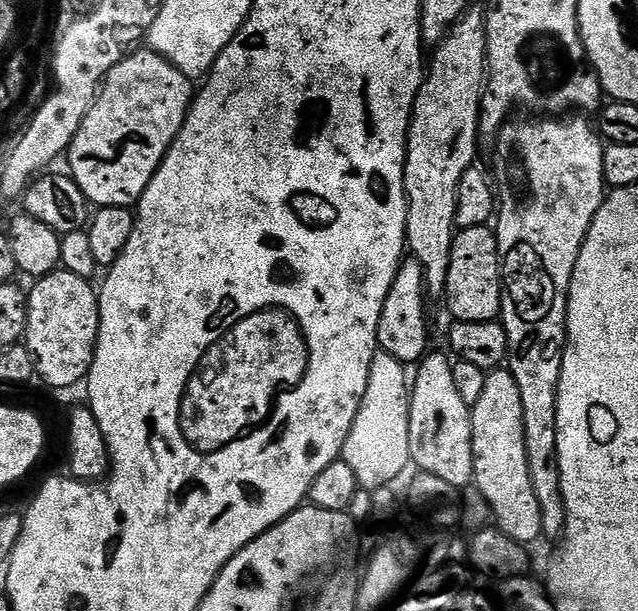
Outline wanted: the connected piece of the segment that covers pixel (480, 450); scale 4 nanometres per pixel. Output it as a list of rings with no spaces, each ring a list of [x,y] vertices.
[[[500,367],[487,373],[485,391],[481,391],[481,399],[471,406],[471,430],[474,488],[491,508],[497,528],[509,535],[509,539],[530,546],[531,541],[543,537],[541,506],[537,503],[537,494],[533,492],[533,483],[529,479],[521,391],[517,391],[517,379],[513,379],[510,368]]]

